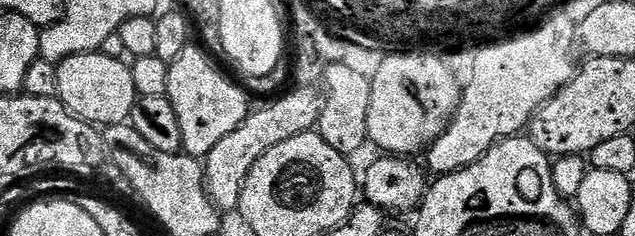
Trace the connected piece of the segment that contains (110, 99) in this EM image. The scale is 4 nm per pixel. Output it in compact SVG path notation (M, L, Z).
M103 52L79 54L62 60L58 72L58 97L74 117L91 122L97 128L115 128L131 119L137 100L132 67L125 59L111 58Z

